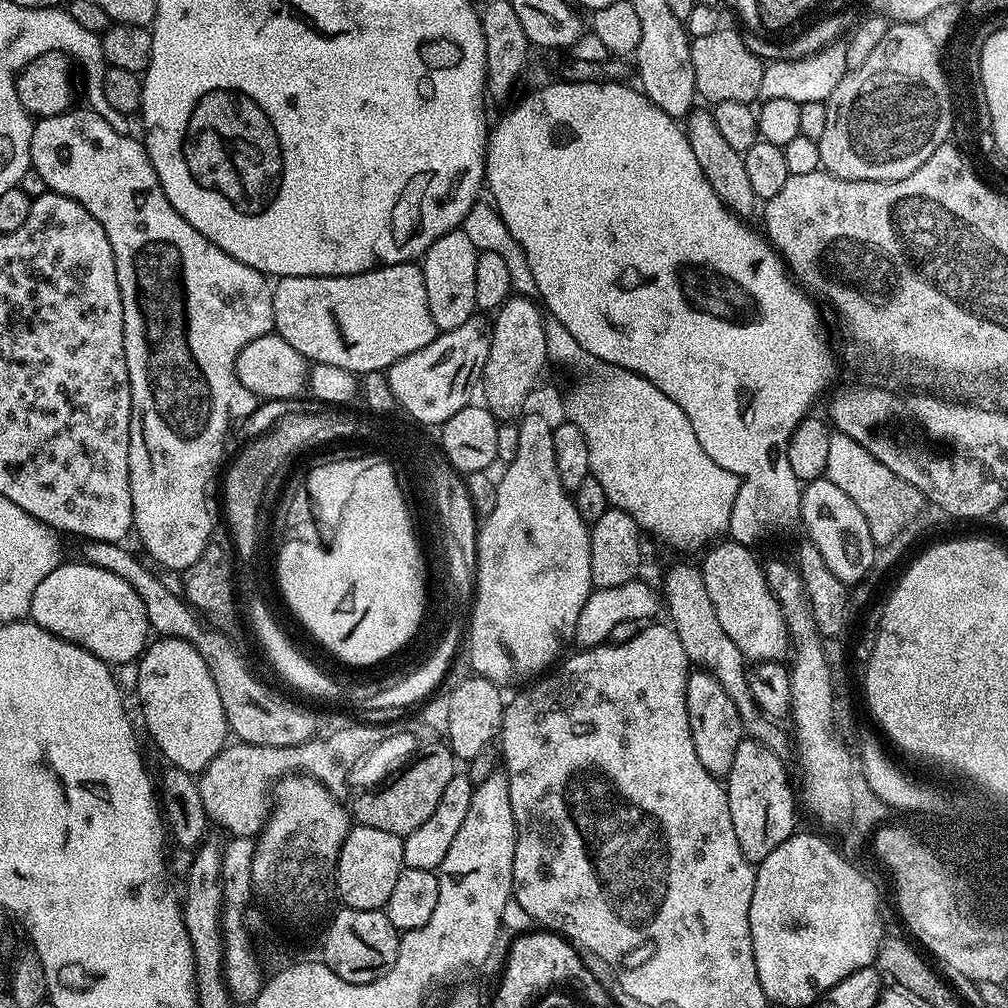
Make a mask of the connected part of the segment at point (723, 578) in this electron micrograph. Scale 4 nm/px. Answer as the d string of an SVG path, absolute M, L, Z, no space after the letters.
M728 538L713 543L707 552L702 565L706 594L710 594L710 602L714 602L722 630L726 630L726 635L734 641L734 646L742 650L745 661L783 661L783 656L790 652L788 622L783 608L766 582L764 564L756 561L756 556L752 553L755 551L747 544L737 544Z

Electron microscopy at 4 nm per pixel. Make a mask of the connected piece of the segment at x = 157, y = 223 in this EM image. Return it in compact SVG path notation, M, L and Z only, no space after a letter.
M87 106L73 107L57 116L45 116L37 119L32 125L32 141L30 142L30 158L32 167L42 174L42 182L46 182L49 192L57 192L90 210L94 214L94 222L106 230L106 238L110 238L110 250L114 250L116 273L118 274L118 290L122 294L122 318L124 319L124 345L126 346L126 366L130 370L130 390L132 391L132 421L130 422L130 498L132 499L132 527L135 535L140 535L144 548L157 561L161 568L188 570L200 562L204 555L204 547L212 536L212 512L208 509L208 483L221 471L224 460L224 435L228 432L228 423L232 416L243 418L250 415L258 405L258 397L242 382L236 373L238 354L254 338L269 335L274 328L274 306L272 305L272 288L269 277L264 273L230 258L226 250L218 250L214 242L202 238L174 206L170 206L170 198L162 190L162 182L158 182L158 174L150 162L148 152L135 135L124 135L114 130L102 117Z

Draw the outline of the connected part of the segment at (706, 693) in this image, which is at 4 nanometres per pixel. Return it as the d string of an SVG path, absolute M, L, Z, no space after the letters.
M689 671L686 682L686 714L690 718L690 734L694 751L698 753L698 762L706 766L711 776L727 777L734 766L734 754L738 754L738 746L745 739L746 725L726 690L722 690L722 686L709 672Z

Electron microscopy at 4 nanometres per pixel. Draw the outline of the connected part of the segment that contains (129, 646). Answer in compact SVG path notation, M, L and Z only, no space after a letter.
M57 564L32 595L31 623L42 626L60 640L69 640L92 652L109 666L131 664L143 653L150 640L150 629L142 598L118 574L98 566Z

